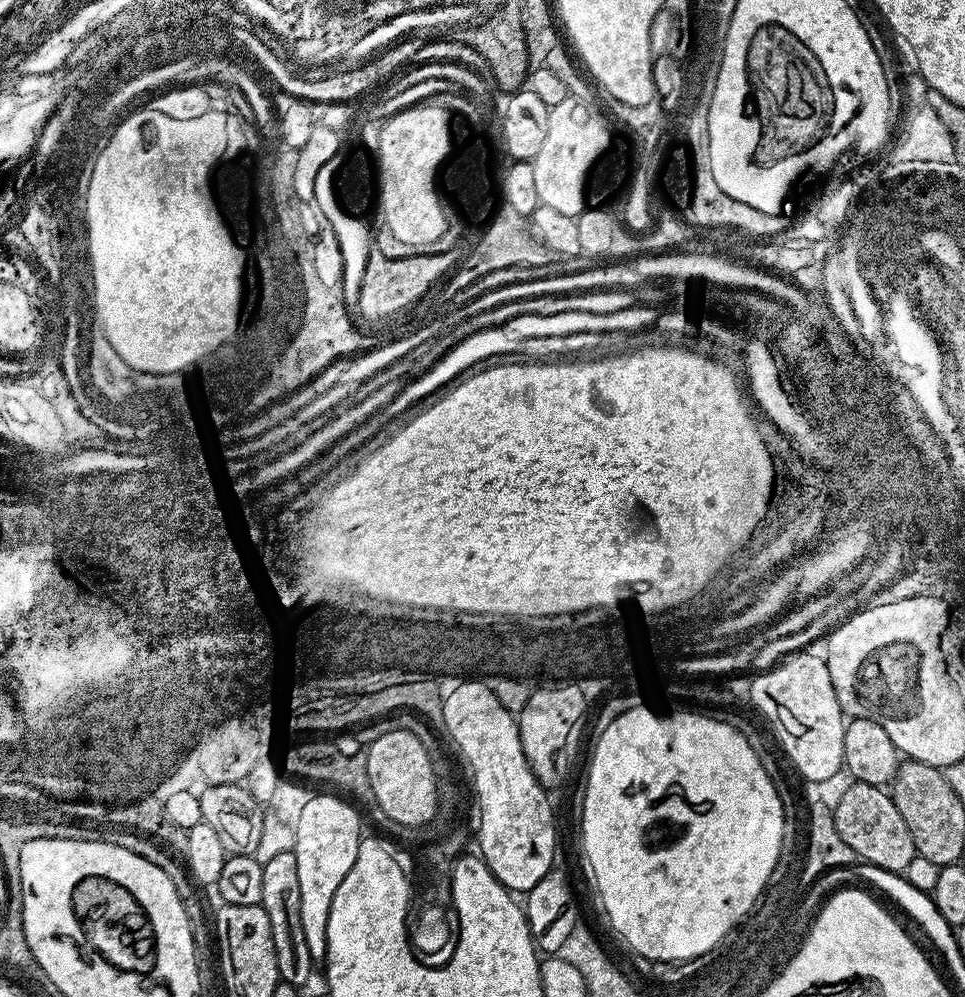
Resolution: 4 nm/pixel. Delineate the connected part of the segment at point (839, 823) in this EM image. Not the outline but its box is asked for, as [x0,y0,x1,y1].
[833,781,916,874]

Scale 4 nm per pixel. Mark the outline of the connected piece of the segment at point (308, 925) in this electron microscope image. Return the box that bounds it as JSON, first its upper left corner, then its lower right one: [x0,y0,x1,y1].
[295,795,362,961]

